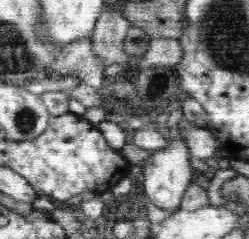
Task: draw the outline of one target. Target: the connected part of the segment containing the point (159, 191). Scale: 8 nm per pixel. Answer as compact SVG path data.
M174 139L170 141L170 147L167 146L165 141L165 147L156 149L154 157L148 159L146 163L142 163L144 167L144 194L147 198L156 206L170 211L175 214L182 203L182 197L184 197L184 191L186 187L190 186L190 177L192 177L192 169L190 169L190 163L188 163L188 151L186 149L186 139Z

